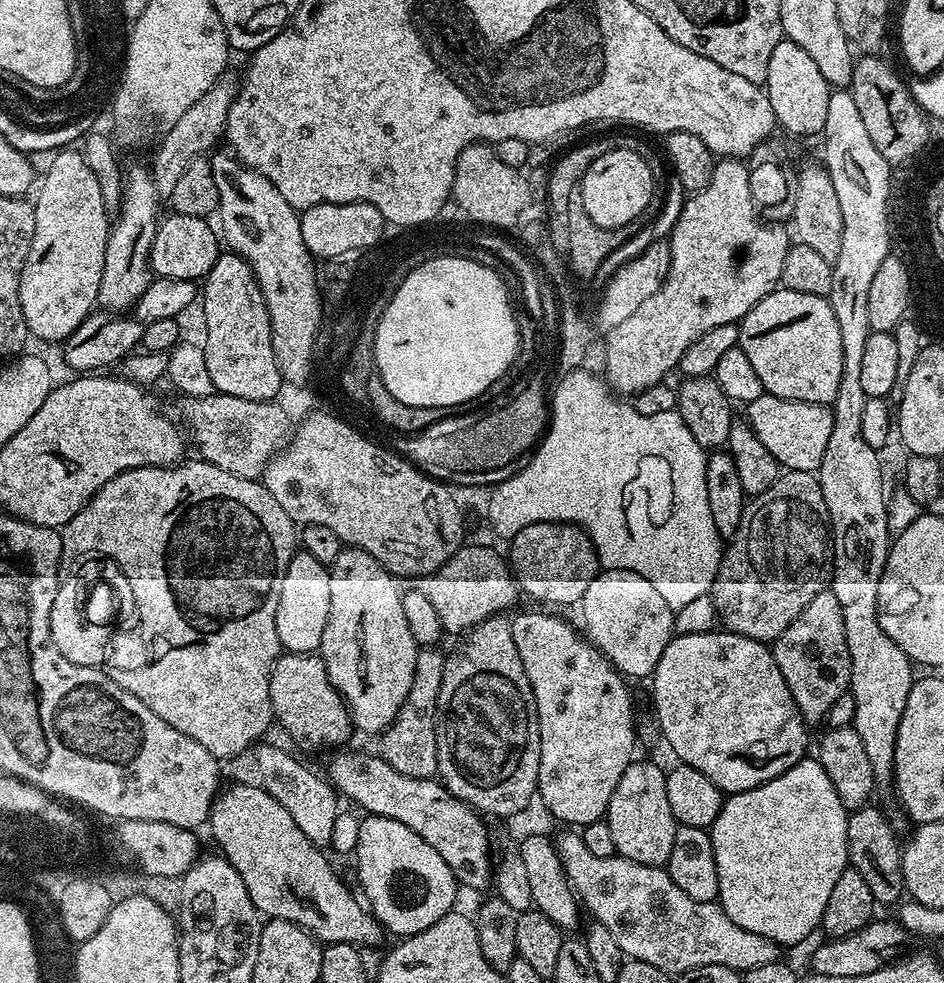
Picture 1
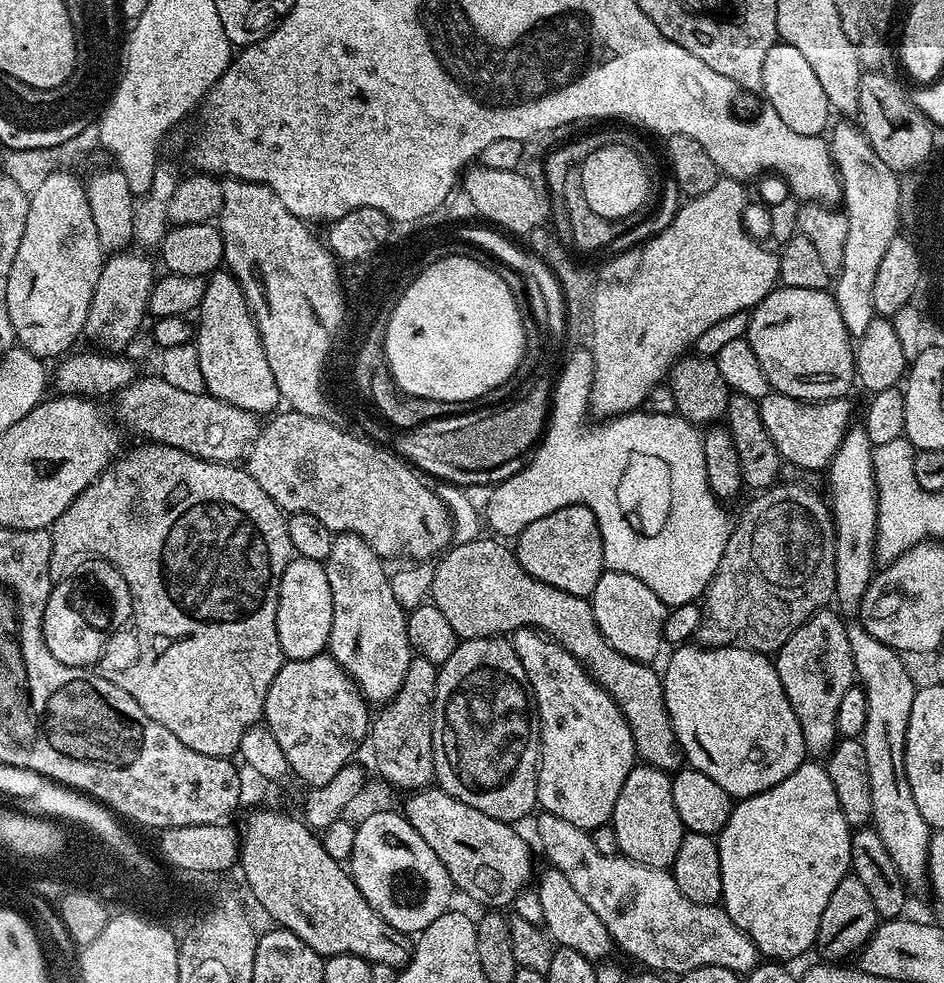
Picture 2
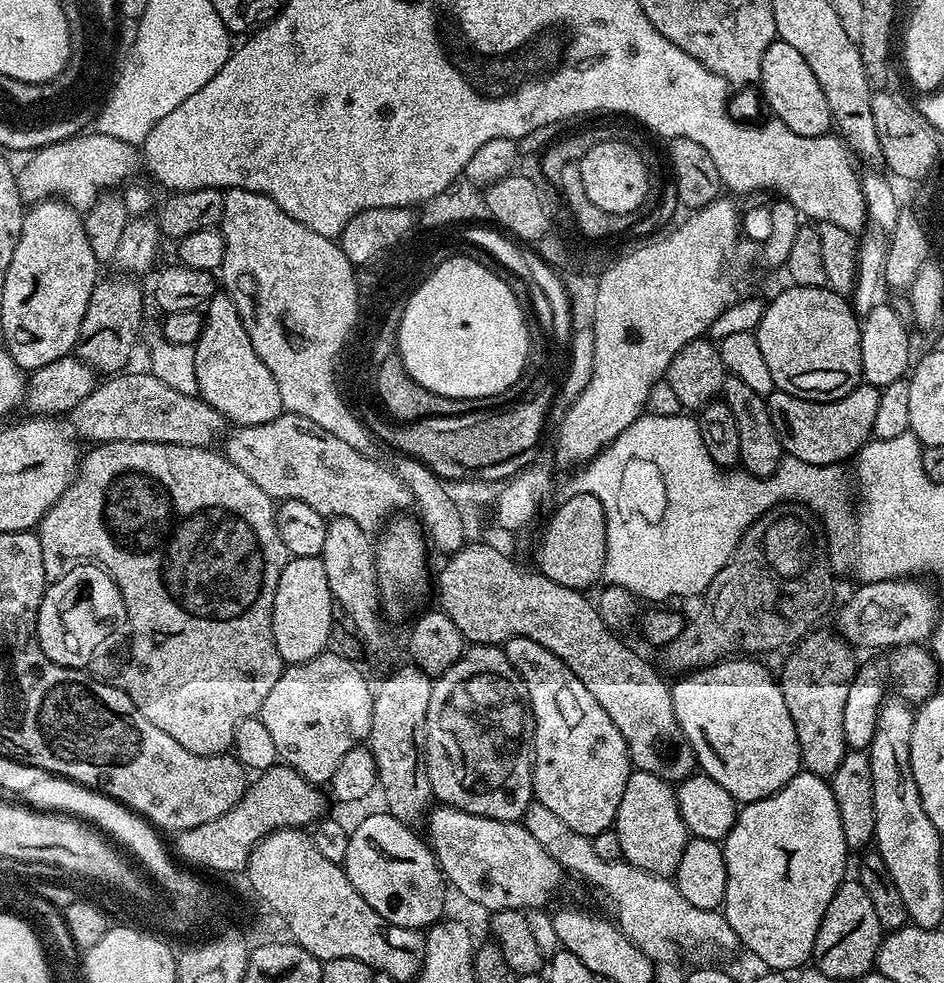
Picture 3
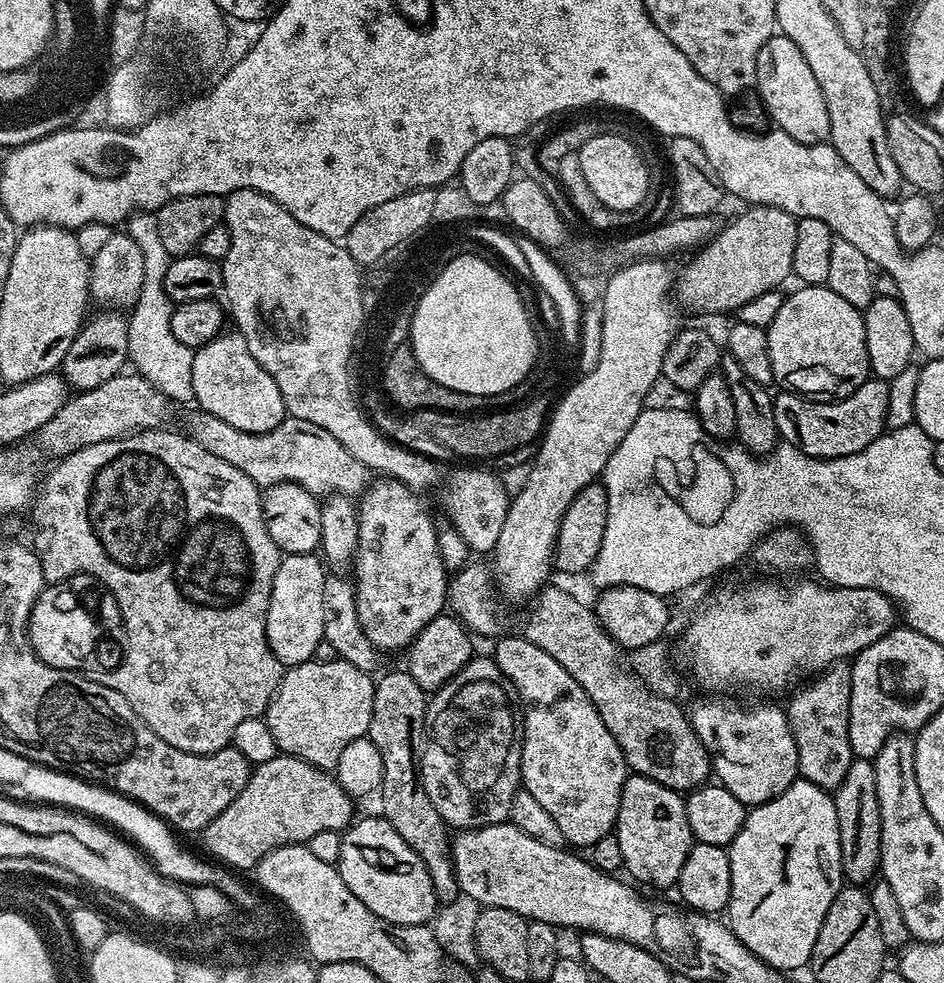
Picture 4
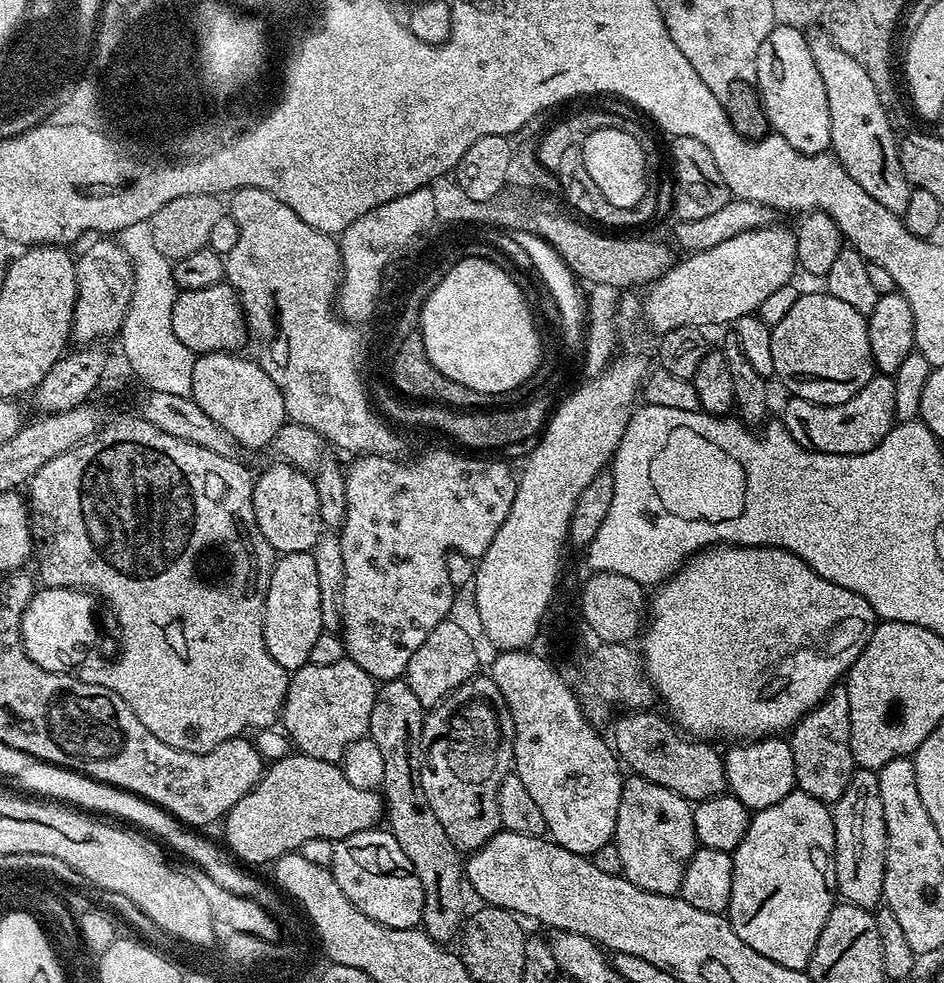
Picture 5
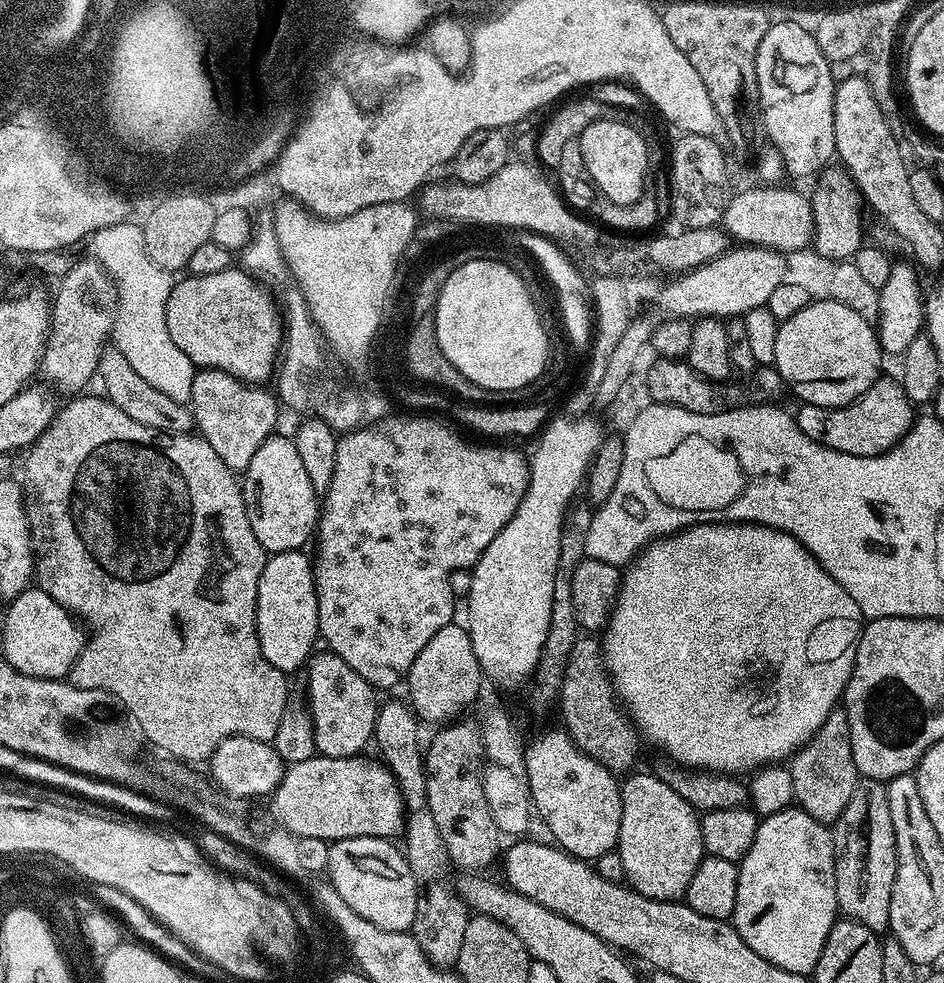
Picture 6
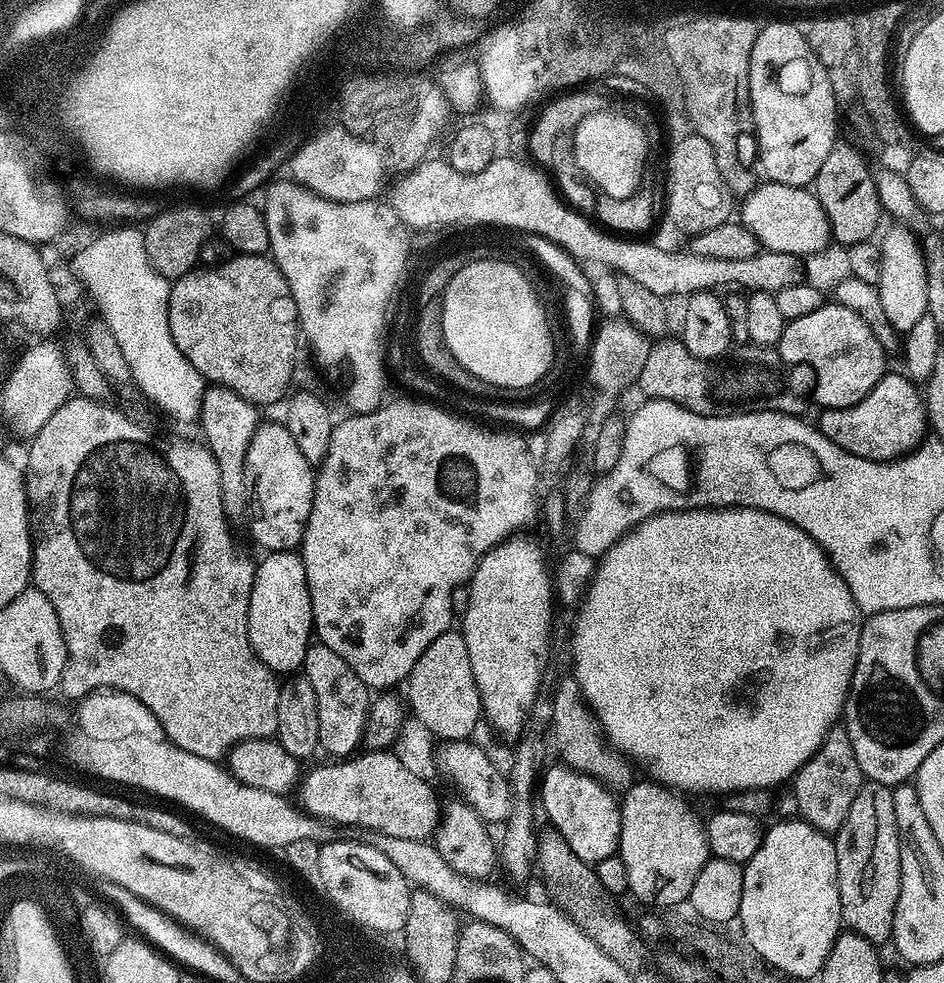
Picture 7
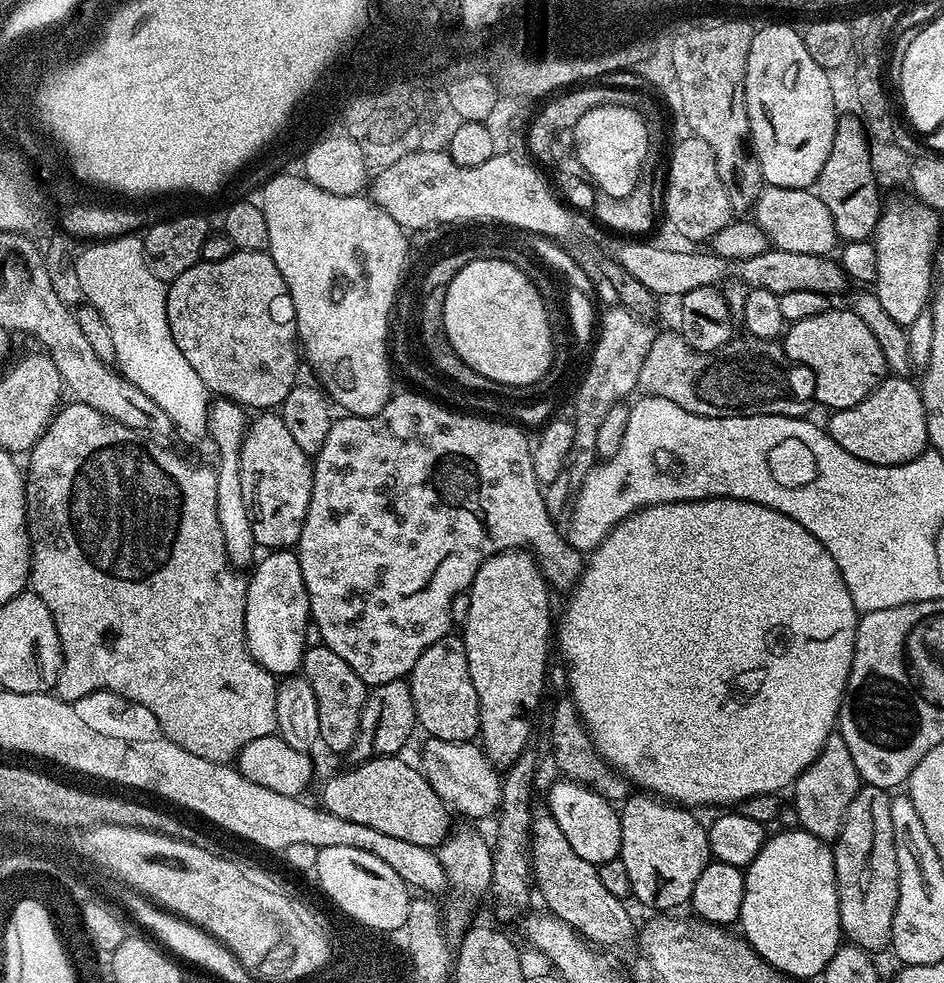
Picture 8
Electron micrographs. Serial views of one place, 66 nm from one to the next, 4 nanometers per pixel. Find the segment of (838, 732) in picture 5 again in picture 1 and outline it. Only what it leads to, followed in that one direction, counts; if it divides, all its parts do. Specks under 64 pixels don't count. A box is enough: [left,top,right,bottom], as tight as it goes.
[771,590,852,726]

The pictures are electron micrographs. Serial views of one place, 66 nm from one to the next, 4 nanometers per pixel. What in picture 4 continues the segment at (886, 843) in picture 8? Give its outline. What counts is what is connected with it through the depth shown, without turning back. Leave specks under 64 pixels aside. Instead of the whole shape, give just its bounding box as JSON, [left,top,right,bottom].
[834,759,882,886]

